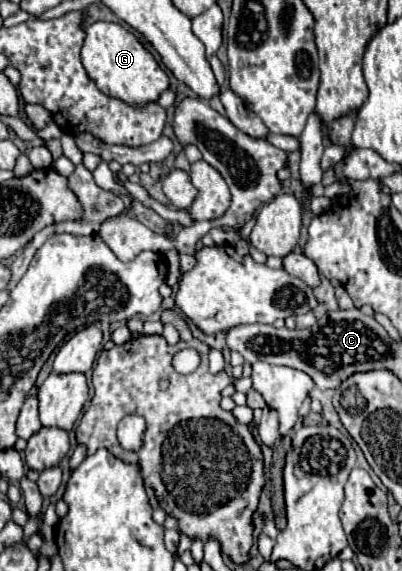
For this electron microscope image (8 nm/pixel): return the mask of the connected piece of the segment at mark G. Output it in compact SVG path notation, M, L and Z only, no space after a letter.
M95 22L87 26L87 38L81 48L81 62L89 78L103 94L119 98L131 106L145 106L149 102L157 102L159 94L169 88L169 76L165 74L165 70L161 70L153 54L139 42L135 34L131 34L119 24Z

